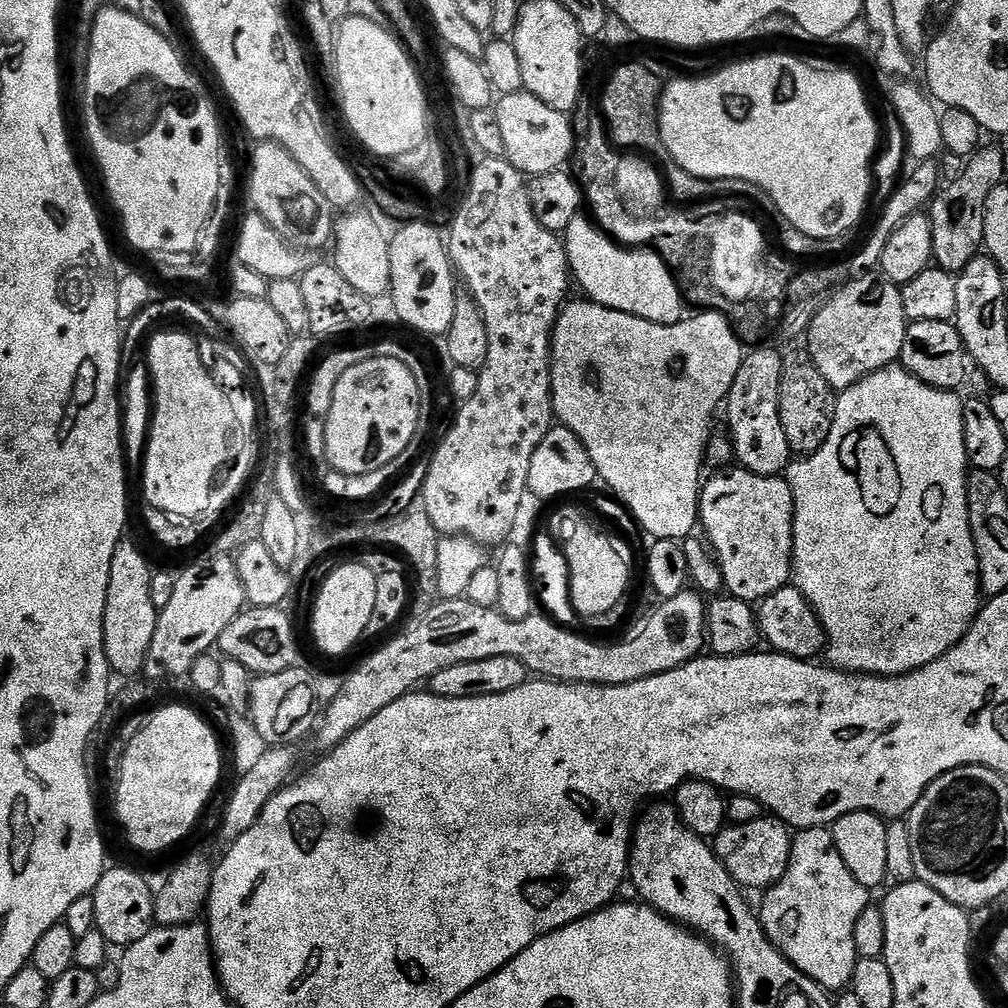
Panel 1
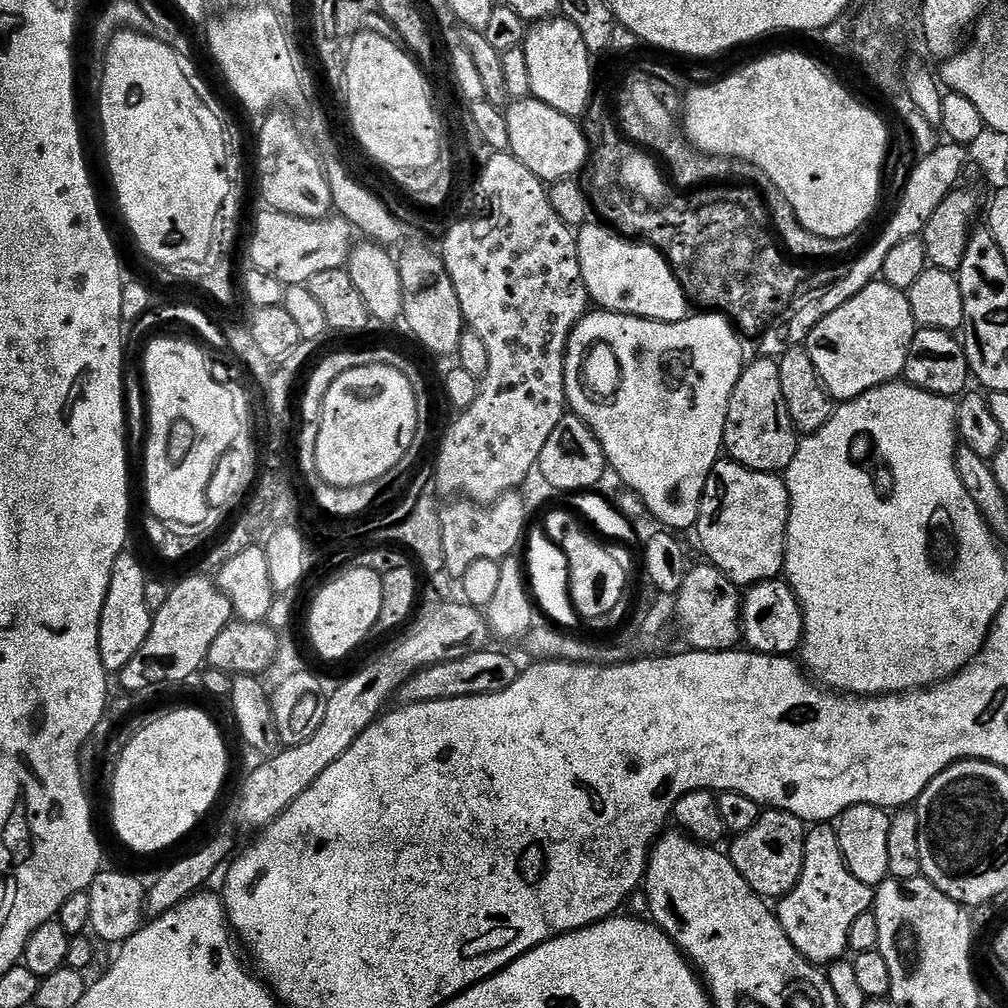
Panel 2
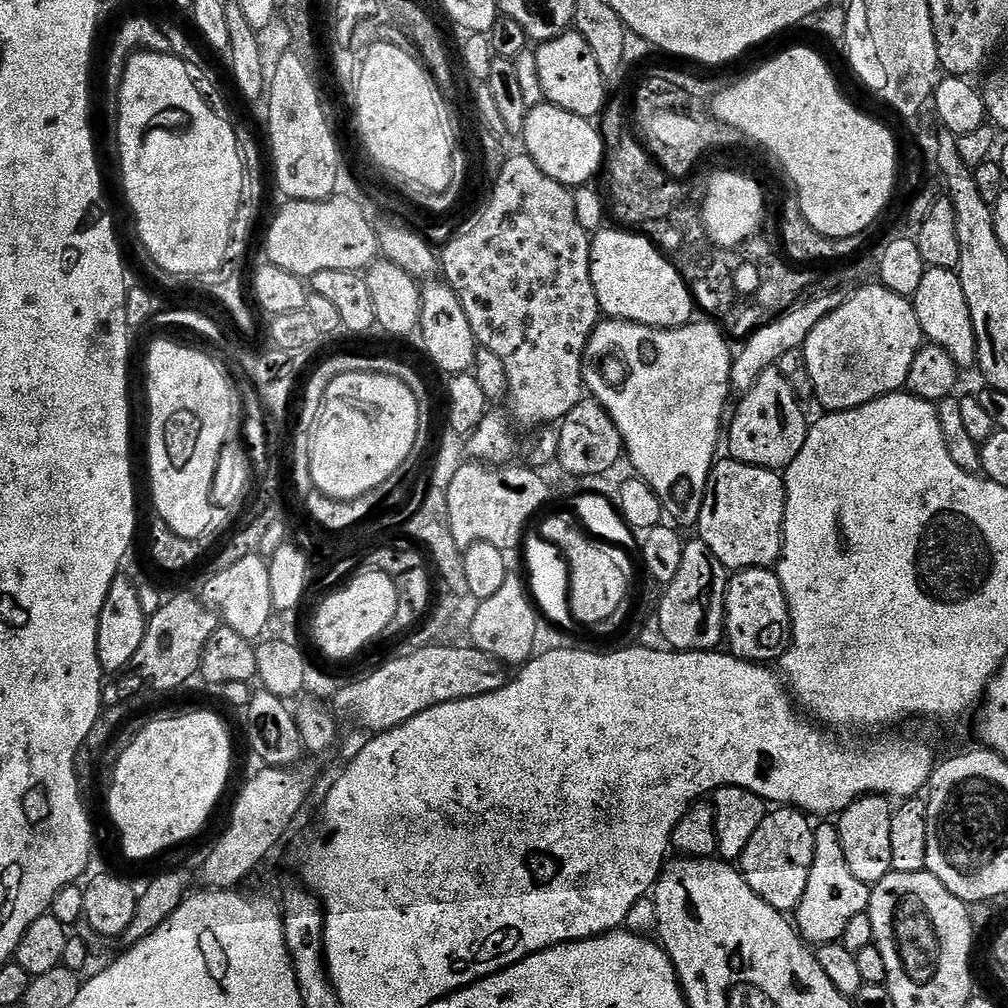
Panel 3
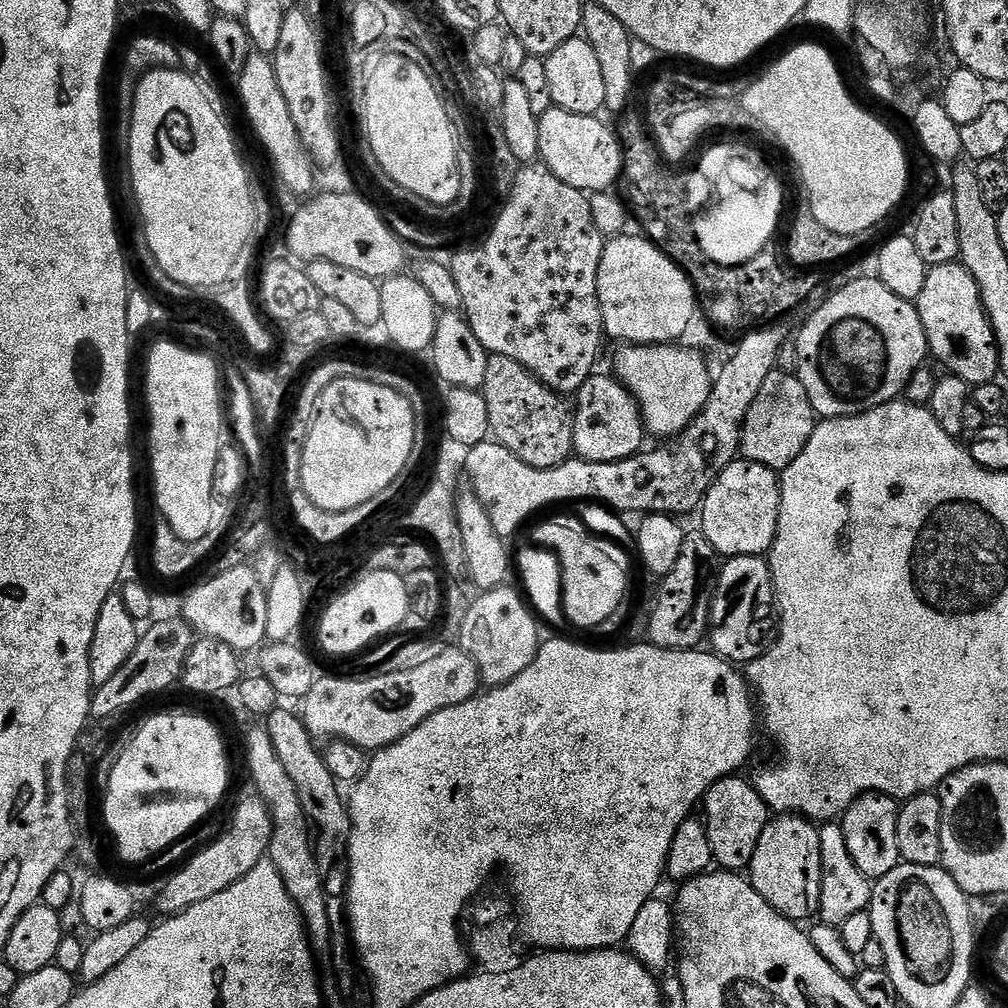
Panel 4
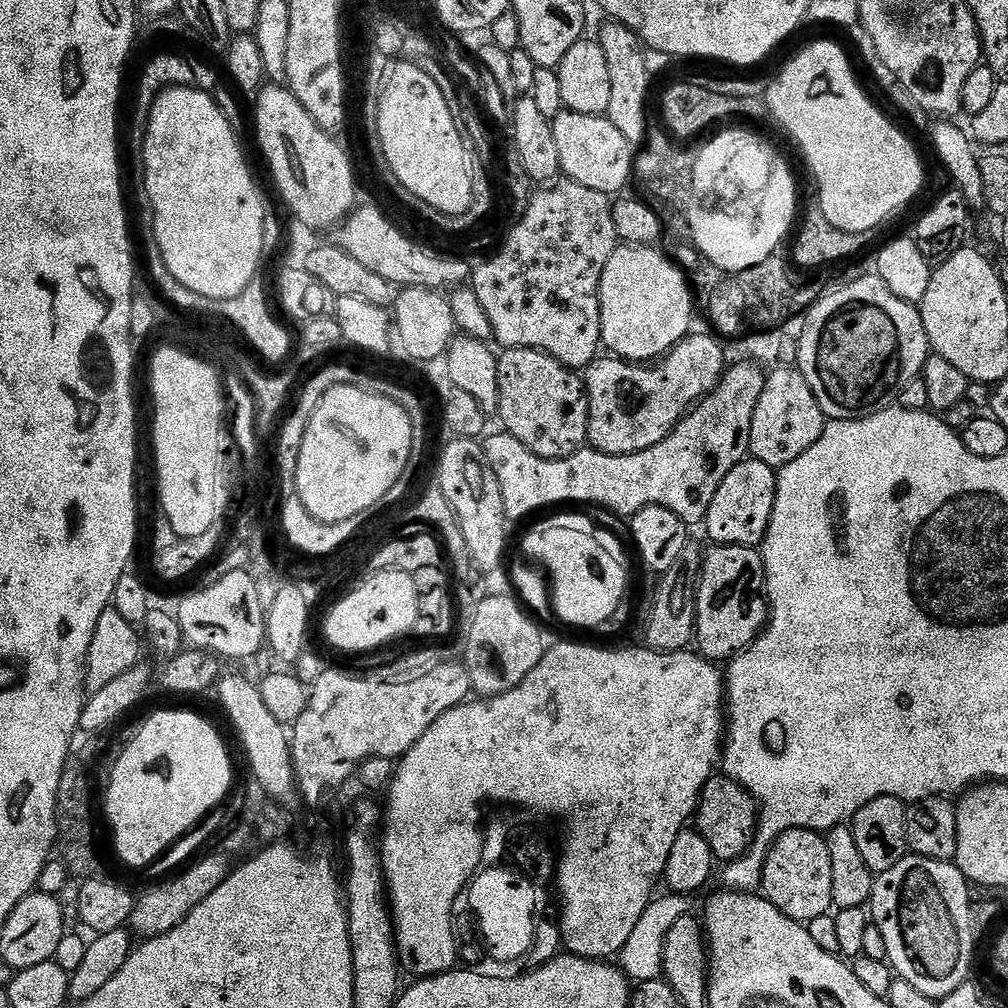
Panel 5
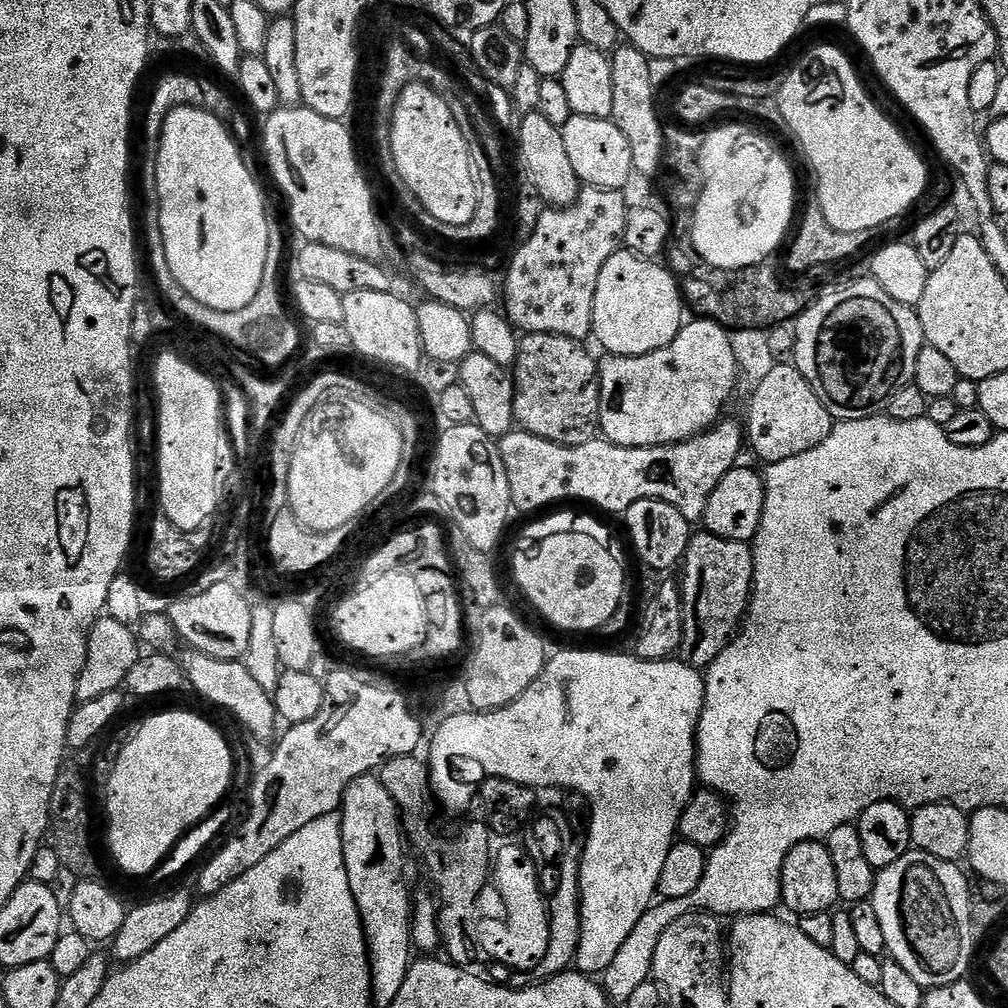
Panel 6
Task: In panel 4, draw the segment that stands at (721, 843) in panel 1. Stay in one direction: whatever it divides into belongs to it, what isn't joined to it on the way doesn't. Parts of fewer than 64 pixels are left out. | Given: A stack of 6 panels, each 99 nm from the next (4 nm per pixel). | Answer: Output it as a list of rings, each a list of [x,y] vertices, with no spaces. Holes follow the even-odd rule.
[[[780,814],[769,819],[762,838],[746,870],[754,890],[774,906],[788,920],[804,922],[808,915],[820,911],[820,887],[822,886],[822,846],[820,829],[813,821],[795,814]]]

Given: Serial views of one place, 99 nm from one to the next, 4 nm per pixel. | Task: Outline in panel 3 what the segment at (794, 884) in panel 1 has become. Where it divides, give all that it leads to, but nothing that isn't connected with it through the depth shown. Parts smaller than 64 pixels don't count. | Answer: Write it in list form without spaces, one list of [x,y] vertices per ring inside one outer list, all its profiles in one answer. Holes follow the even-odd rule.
[[[824,822],[815,829],[814,866],[810,866],[810,882],[806,882],[806,894],[794,913],[794,923],[803,939],[809,945],[835,944],[843,941],[846,925],[857,914],[868,911],[872,888],[858,882],[846,866],[846,854],[842,854],[840,829],[835,823]]]

